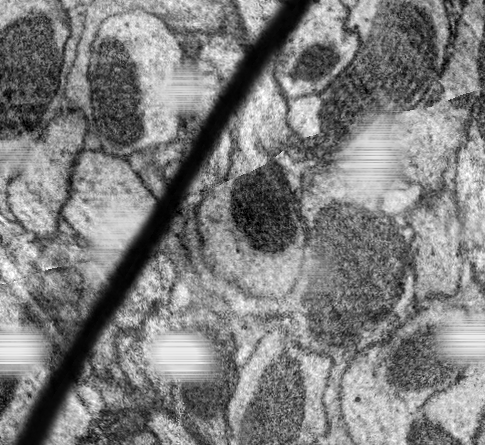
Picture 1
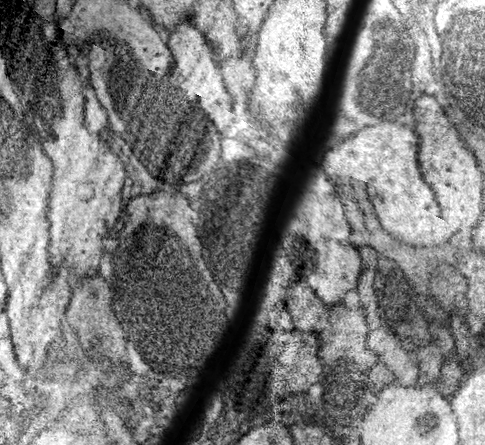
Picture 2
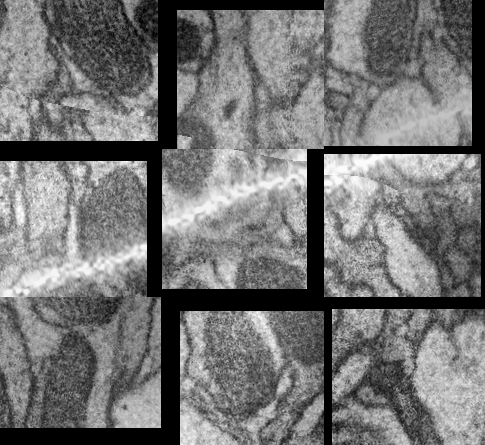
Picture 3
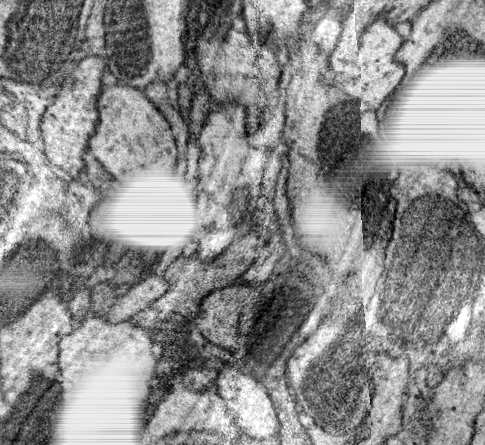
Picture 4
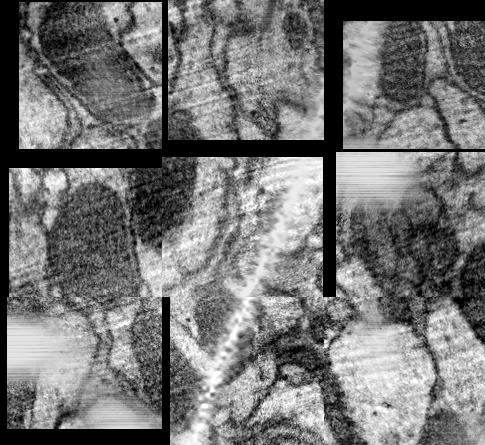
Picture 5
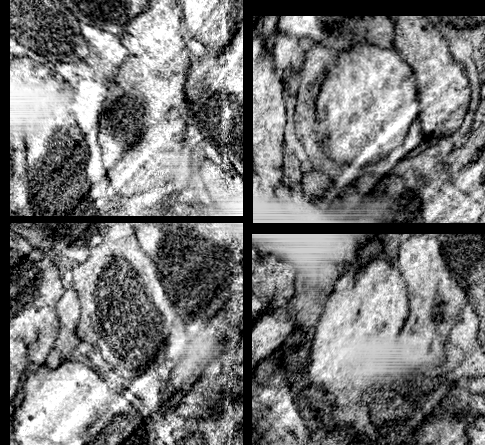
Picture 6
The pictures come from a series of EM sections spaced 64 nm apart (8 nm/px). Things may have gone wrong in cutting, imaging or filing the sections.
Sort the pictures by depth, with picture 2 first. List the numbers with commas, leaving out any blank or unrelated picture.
2, 4, 5, 1, 3, 6

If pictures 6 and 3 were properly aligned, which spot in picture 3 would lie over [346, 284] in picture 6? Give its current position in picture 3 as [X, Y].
[440, 321]

